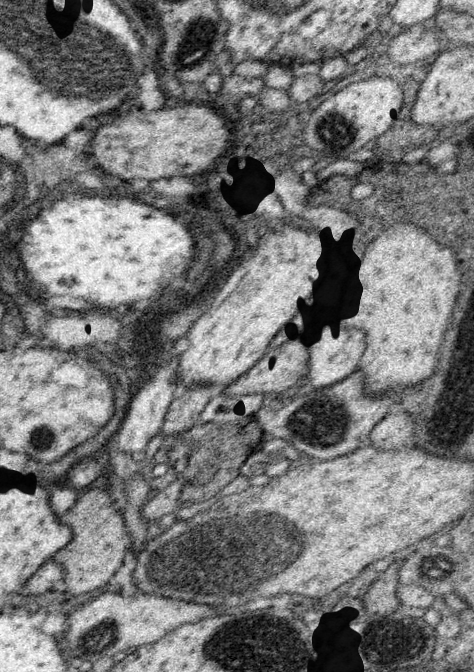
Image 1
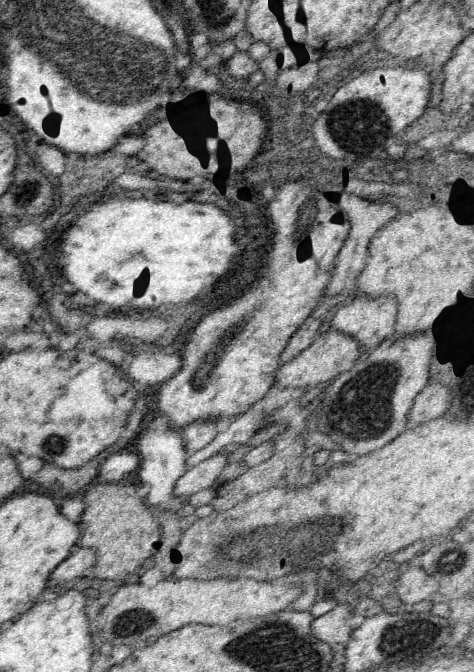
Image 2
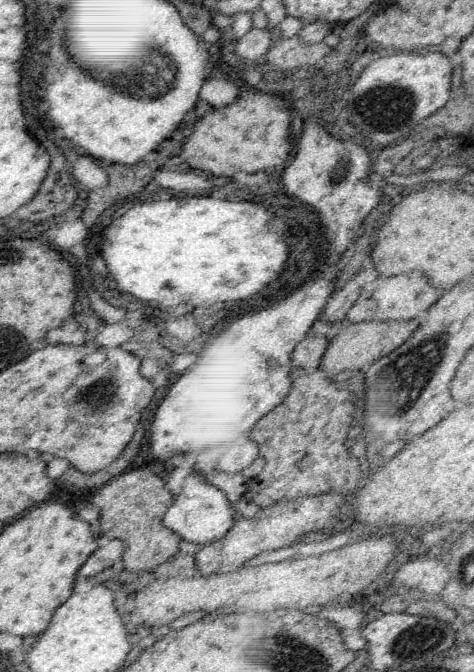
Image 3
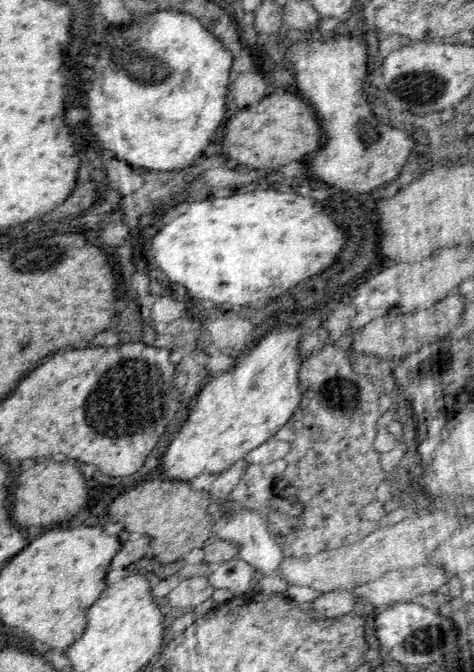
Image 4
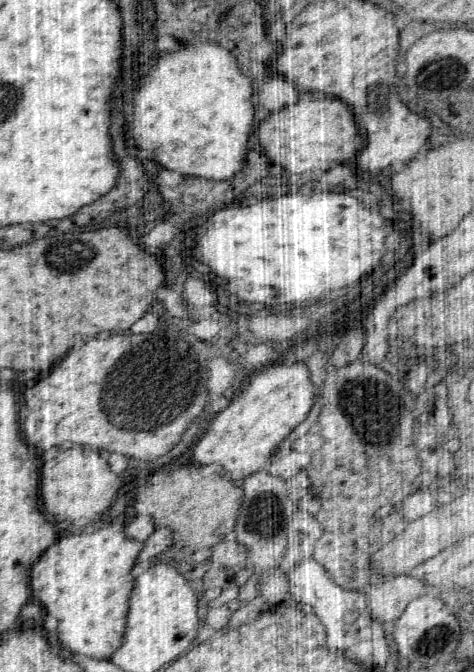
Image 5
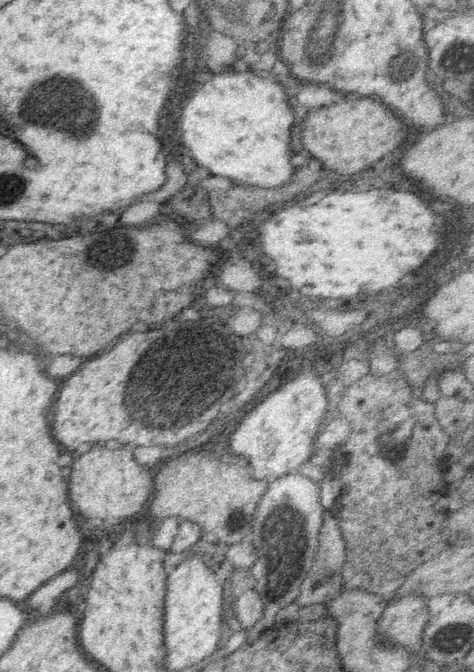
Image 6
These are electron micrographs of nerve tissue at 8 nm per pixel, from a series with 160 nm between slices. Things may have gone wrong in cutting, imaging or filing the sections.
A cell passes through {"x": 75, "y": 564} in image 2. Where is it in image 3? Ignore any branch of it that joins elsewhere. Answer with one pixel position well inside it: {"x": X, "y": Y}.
{"x": 111, "y": 550}

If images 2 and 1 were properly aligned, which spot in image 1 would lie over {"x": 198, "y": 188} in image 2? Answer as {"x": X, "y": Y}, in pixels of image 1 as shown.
{"x": 197, "y": 191}

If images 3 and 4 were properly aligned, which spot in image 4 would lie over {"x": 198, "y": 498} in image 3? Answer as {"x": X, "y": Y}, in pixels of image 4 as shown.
{"x": 198, "y": 501}

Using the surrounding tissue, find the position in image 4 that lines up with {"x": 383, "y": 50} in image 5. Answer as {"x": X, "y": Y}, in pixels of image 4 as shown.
{"x": 385, "y": 49}

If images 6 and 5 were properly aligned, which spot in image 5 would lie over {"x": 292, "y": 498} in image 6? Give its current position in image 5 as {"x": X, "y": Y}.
{"x": 298, "y": 495}

